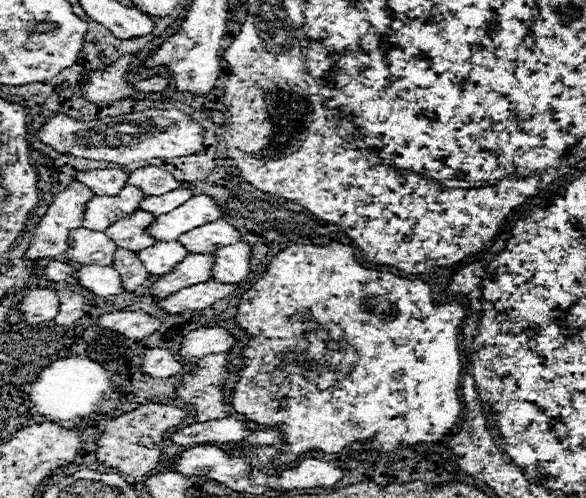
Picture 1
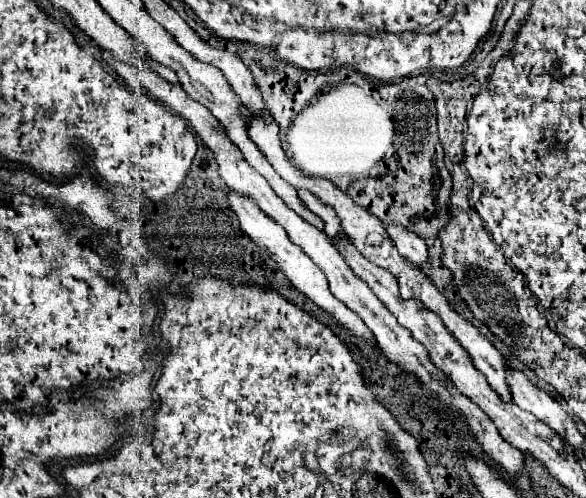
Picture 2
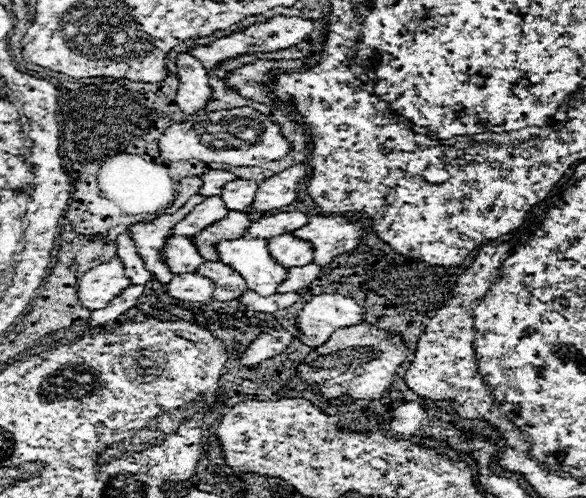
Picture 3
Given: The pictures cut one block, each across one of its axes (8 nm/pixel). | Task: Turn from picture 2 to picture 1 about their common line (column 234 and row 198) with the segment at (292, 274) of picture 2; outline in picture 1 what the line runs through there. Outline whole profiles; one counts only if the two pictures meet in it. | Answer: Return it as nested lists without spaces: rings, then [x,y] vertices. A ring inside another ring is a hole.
[[[200,194],[200,196],[190,198],[176,210],[172,210],[164,216],[158,216],[148,232],[156,240],[170,242],[170,240],[176,240],[176,236],[190,232],[192,228],[198,228],[200,224],[218,220],[220,216],[222,216],[222,212],[220,212],[218,204],[214,202],[214,198]]]

